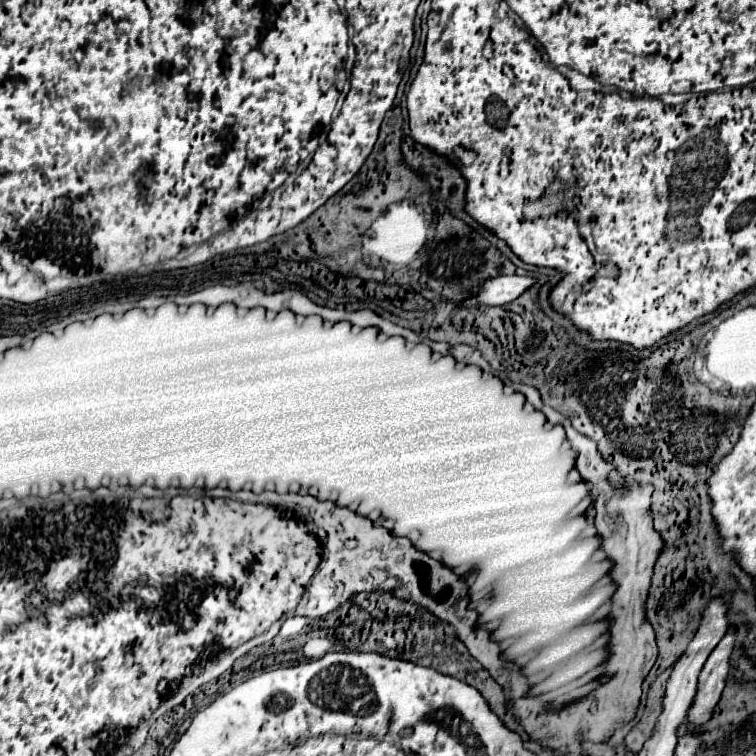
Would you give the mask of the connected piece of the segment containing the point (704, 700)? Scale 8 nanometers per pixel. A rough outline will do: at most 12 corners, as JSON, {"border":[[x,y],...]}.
{"border":[[732,625],[708,657],[694,703],[692,725],[710,719],[730,673],[736,643]]}

